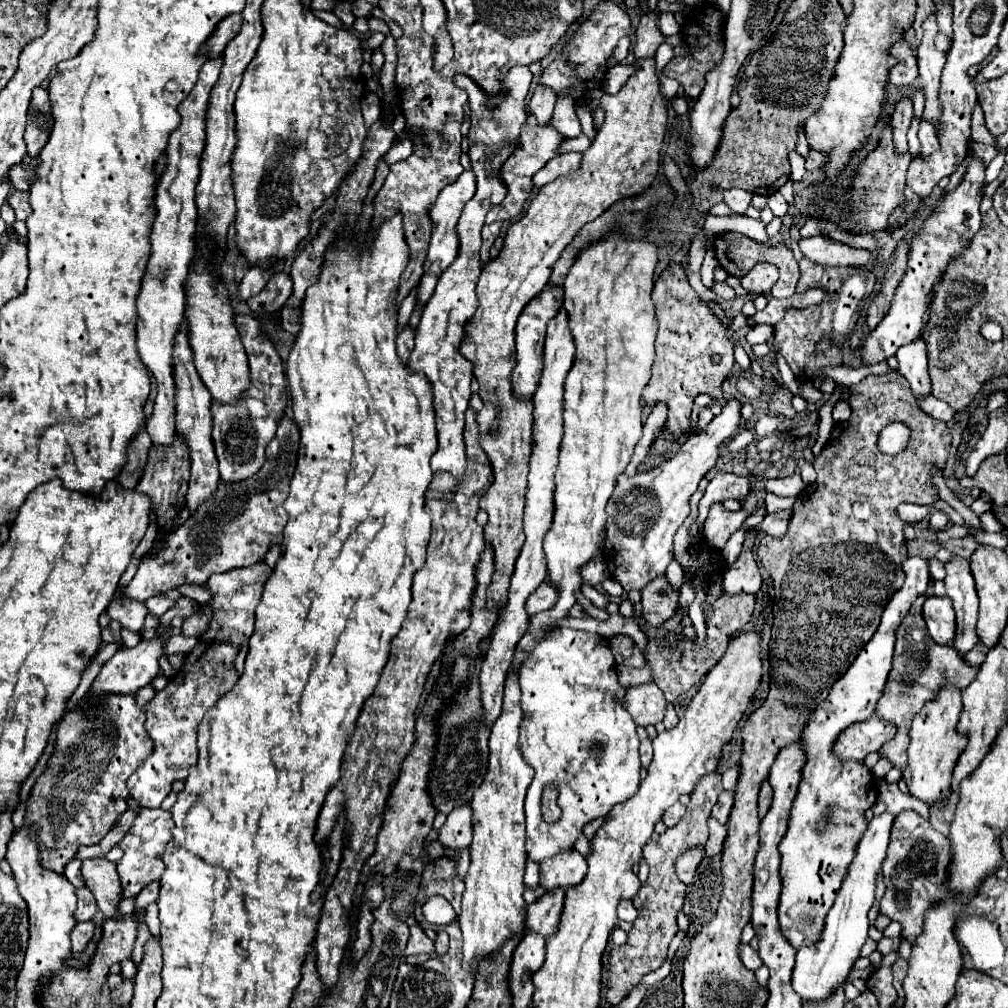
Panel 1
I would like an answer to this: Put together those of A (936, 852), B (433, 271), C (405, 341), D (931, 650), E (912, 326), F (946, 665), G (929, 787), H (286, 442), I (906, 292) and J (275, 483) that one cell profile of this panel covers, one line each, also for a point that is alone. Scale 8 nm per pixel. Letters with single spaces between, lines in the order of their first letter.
A
B
C
D F
E I
G
H J

